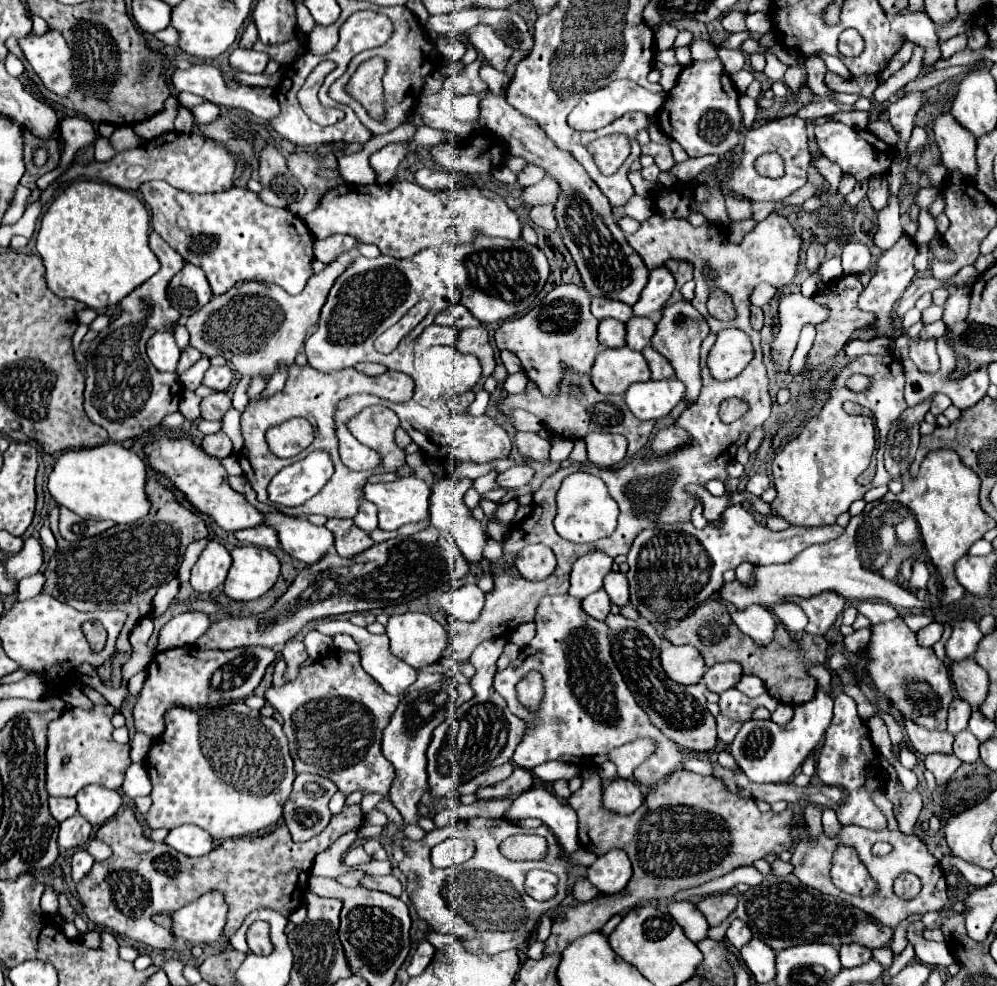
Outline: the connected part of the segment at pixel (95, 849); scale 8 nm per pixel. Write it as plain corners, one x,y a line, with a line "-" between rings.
90,840
90,844
88,844
88,848
86,848
88,852
90,852
90,856
96,860
96,862
100,862
100,860
106,860
112,854
110,847
104,842
100,842
100,840

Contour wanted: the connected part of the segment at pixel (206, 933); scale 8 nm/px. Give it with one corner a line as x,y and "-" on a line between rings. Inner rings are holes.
218,890
206,892
170,916
172,932
174,936
184,938
188,942
218,942
222,940
226,912
228,904
224,900
224,894

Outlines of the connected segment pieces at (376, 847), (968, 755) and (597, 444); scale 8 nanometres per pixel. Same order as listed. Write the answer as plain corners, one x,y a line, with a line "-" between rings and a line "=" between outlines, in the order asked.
368,838
368,840
364,840
364,850
370,854
370,856
374,856
376,860
386,860
388,858
388,854
386,854
386,848
382,846
382,842
378,840
378,838
=
964,730
964,732
956,734
954,754
962,762
976,762
978,760
978,746
980,746
980,742
976,740
976,736
972,736
970,730
=
592,432
584,438
588,446
588,460
596,466
610,468
626,458
628,442
620,434
600,434

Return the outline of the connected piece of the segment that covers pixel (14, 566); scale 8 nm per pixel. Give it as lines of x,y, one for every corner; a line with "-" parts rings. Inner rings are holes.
26,538
24,540
24,548
18,554
14,554
14,556
10,556
6,560
4,570
6,570
8,580
18,582
18,580
22,580
26,576
40,572
42,562
44,560
42,560
42,546
40,546
40,542
36,538

